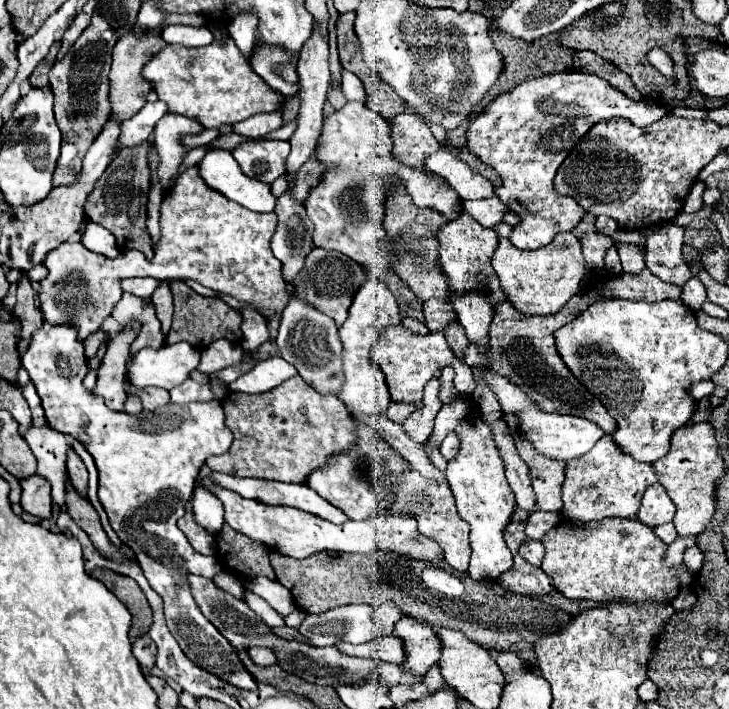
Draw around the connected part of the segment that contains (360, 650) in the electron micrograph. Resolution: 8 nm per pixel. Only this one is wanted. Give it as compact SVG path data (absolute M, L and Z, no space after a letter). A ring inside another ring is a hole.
M377 636L375 640L369 640L365 644L337 644L335 646L339 652L347 654L347 656L357 656L357 658L373 658L373 660L381 660L381 662L395 662L401 664L405 658L405 650L403 650L403 642L397 636Z

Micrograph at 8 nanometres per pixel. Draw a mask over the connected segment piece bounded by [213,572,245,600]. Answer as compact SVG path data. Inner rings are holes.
M219 572L219 574L213 578L213 582L217 584L217 588L221 588L223 592L229 592L233 598L245 600L245 588L243 588L243 584L241 584L237 578L233 578L231 574Z

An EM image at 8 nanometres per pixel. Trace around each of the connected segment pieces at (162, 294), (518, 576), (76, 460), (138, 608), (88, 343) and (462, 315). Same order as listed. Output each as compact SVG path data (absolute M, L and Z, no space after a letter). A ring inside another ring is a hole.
M161 284L157 292L151 296L151 302L155 306L157 318L161 320L161 330L167 334L171 328L171 316L173 316L173 300L171 300L169 284Z
M515 552L513 554L513 566L499 576L499 584L503 588L513 590L517 594L529 594L529 596L543 596L553 590L553 582L541 568L533 568L525 564L525 560Z
M69 450L67 474L69 474L69 480L71 480L73 488L77 488L77 494L87 496L87 470L85 470L81 458L73 450Z
M93 570L91 576L101 580L107 586L107 590L113 592L127 606L127 610L131 612L133 624L131 624L129 636L133 640L145 636L149 632L149 628L151 628L153 616L151 616L151 608L149 608L149 604L145 600L145 594L137 586L137 582L133 578L127 578L127 576L109 572L109 570Z
M103 330L93 332L89 338L85 338L85 340L83 340L83 344L85 344L85 356L87 356L87 358L95 356L95 354L97 354L97 348L99 348L99 344L101 344L103 340L105 340L105 332L103 332Z
M469 292L461 298L453 300L455 312L459 316L459 324L465 330L469 344L477 344L481 352L487 352L489 342L489 324L493 320L493 308L483 292Z

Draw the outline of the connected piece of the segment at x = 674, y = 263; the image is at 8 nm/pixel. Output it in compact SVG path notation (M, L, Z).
M669 222L659 230L643 228L641 234L645 236L647 268L661 280L683 286L691 278L691 272L681 256L683 228Z

